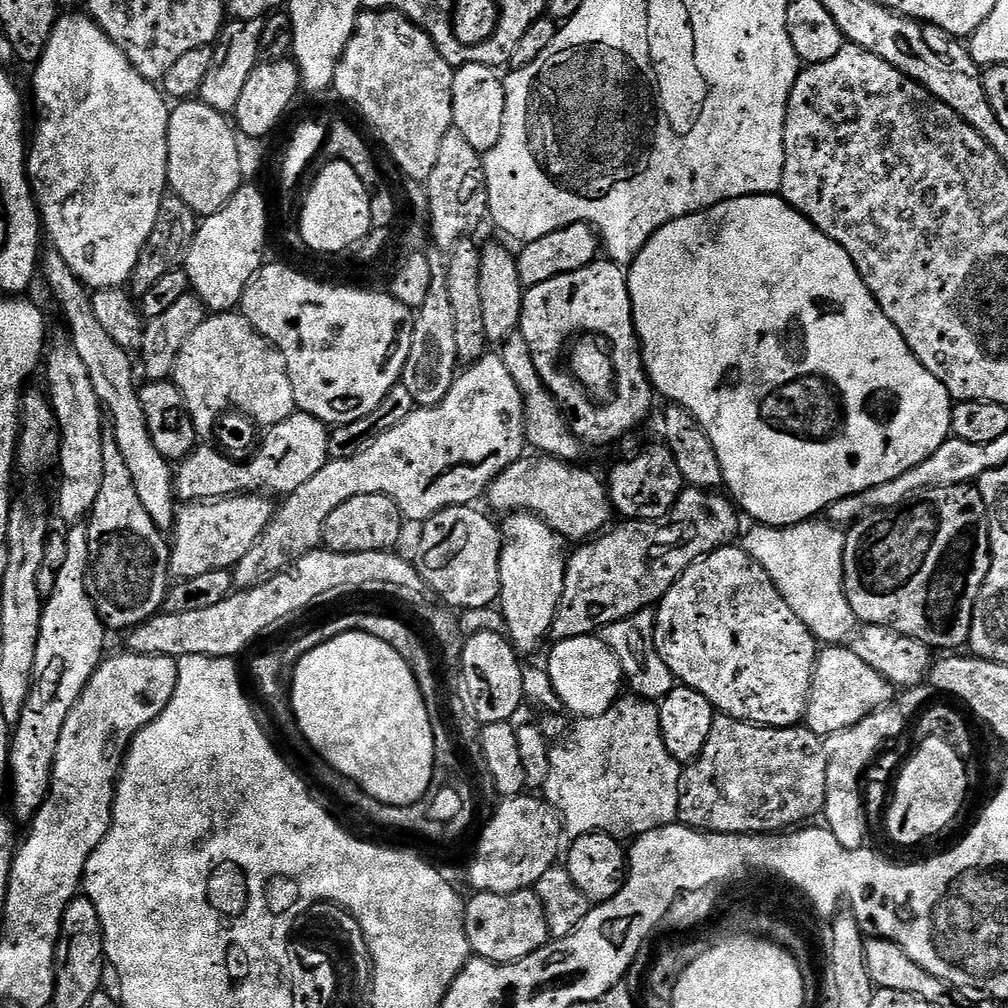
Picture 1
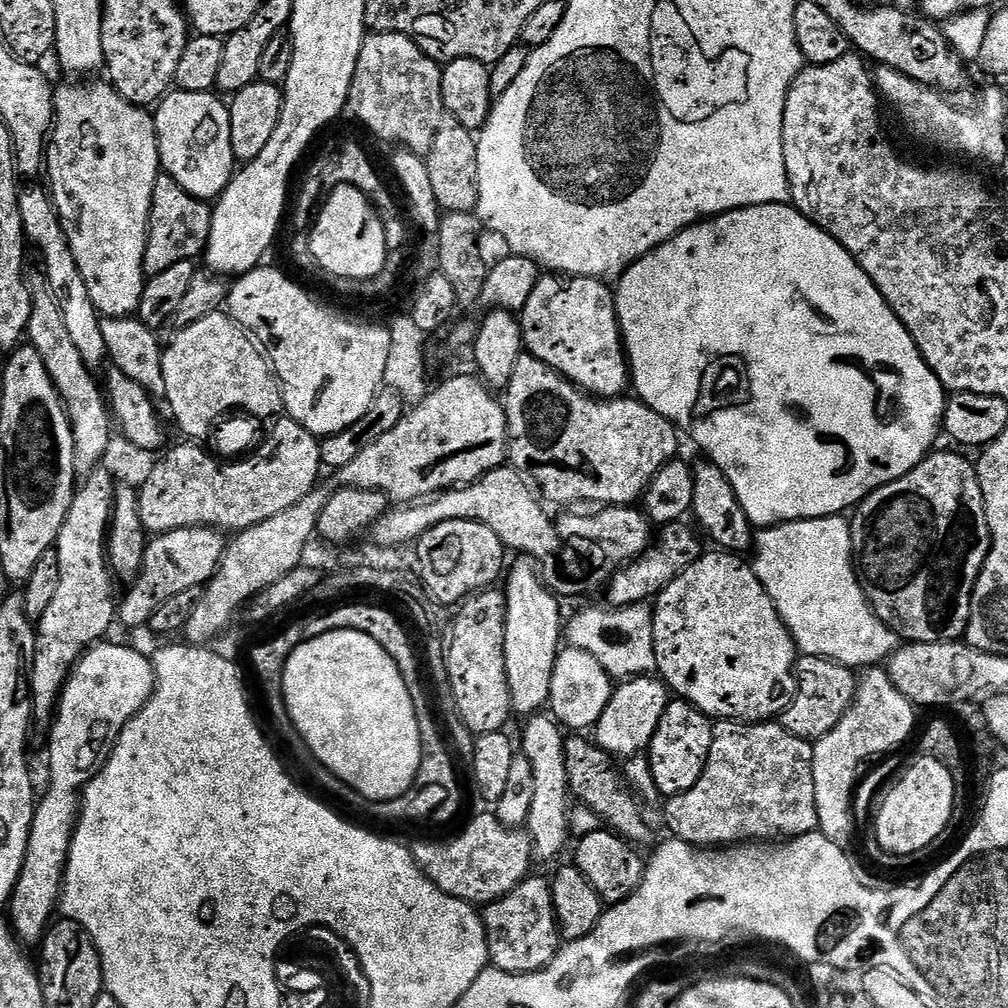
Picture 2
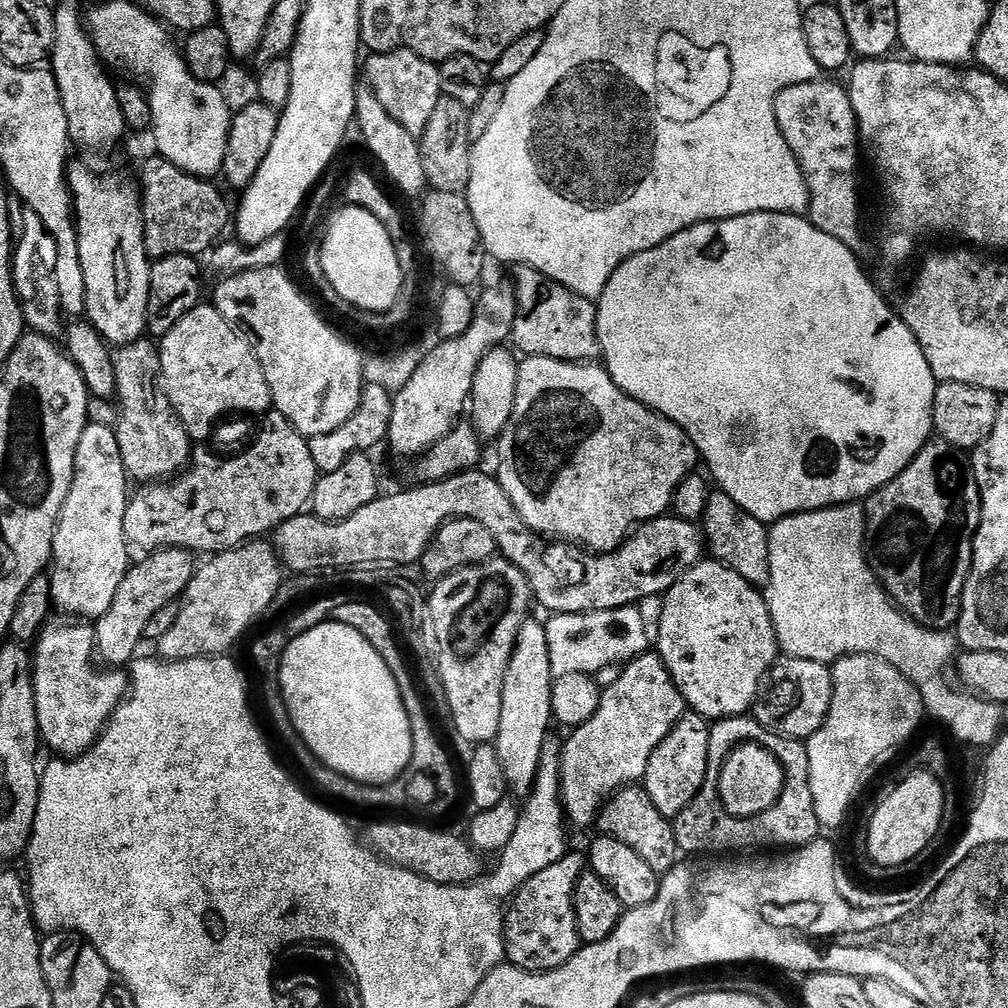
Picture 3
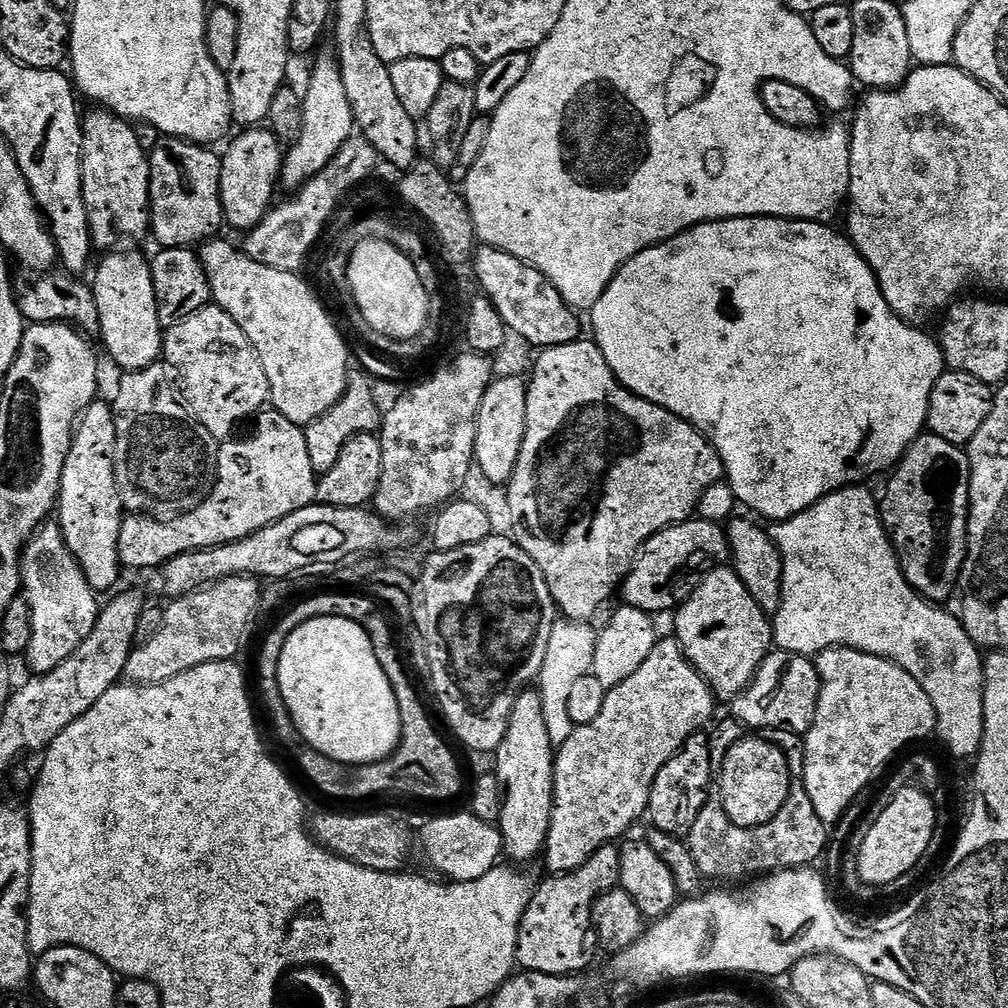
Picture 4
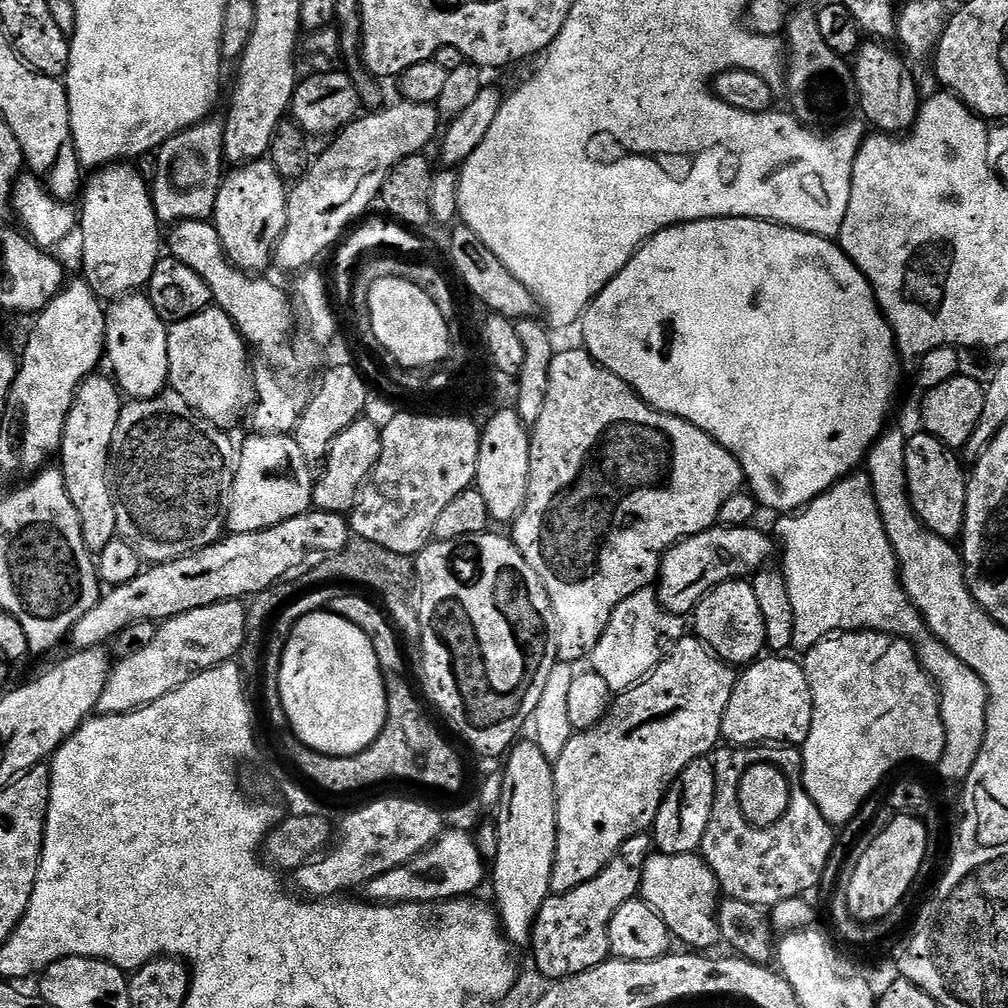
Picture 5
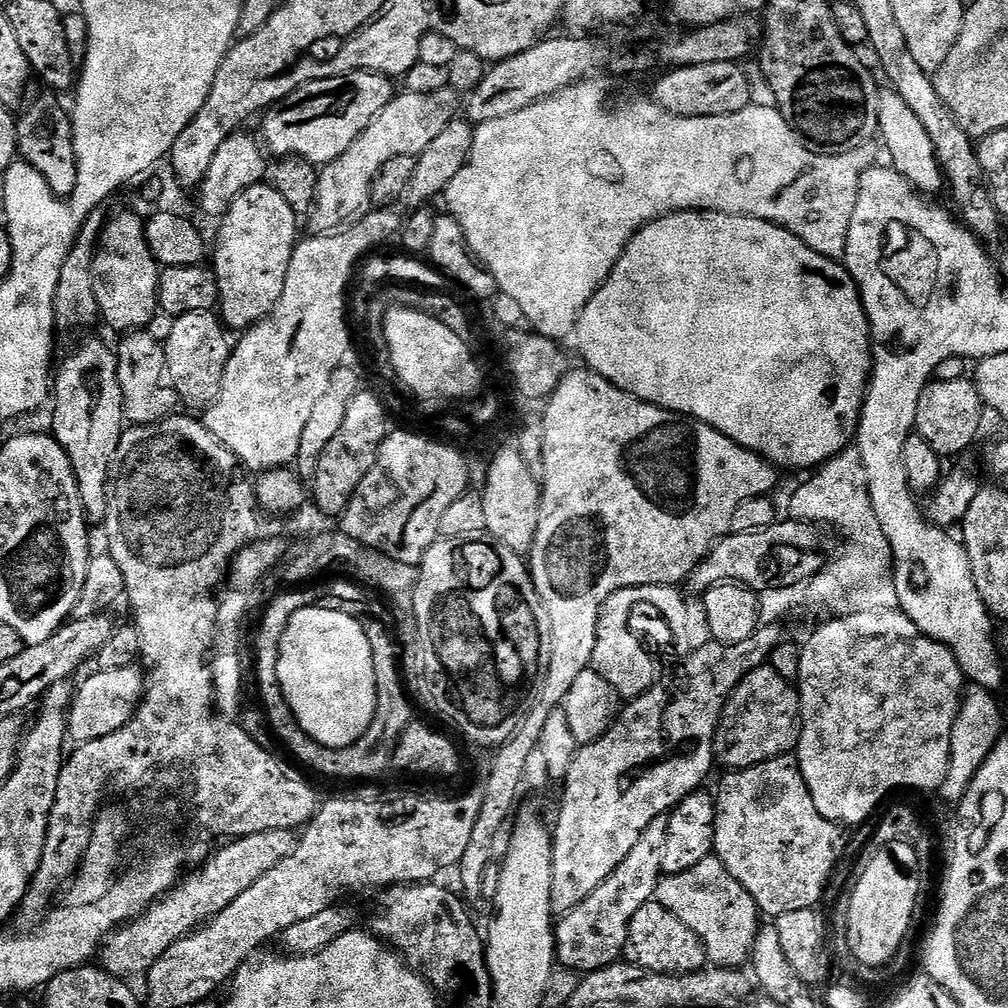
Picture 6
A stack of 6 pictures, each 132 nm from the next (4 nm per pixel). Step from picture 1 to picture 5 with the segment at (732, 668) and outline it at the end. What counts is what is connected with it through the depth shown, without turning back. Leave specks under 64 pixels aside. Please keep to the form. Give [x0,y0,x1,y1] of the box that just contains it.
[694,579,765,666]

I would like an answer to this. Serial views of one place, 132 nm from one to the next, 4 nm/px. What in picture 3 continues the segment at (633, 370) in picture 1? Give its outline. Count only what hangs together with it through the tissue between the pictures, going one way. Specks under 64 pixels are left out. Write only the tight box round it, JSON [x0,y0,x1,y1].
[511,267,600,361]

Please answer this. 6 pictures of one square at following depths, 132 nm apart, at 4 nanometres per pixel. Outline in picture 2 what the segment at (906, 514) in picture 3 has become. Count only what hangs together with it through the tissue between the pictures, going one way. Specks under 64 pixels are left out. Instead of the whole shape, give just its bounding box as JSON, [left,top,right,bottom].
[850,451,992,642]

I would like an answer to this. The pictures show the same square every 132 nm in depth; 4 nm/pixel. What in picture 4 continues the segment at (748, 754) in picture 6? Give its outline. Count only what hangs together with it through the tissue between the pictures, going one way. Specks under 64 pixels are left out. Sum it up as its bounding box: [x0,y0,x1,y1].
[731,650,820,733]

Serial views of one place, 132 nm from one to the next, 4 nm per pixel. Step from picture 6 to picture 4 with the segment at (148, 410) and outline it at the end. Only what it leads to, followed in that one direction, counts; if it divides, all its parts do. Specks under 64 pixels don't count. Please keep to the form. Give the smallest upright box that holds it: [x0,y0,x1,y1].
[90,250,164,372]

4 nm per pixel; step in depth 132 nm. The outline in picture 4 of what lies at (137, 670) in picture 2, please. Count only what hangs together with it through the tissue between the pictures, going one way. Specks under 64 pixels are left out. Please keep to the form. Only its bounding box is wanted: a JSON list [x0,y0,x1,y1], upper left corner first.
[18,522,98,674]

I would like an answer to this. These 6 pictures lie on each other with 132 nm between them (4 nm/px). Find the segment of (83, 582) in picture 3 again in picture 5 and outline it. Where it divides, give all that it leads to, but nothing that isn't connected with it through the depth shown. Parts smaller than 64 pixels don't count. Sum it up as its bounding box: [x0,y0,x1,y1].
[58,375,122,554]

